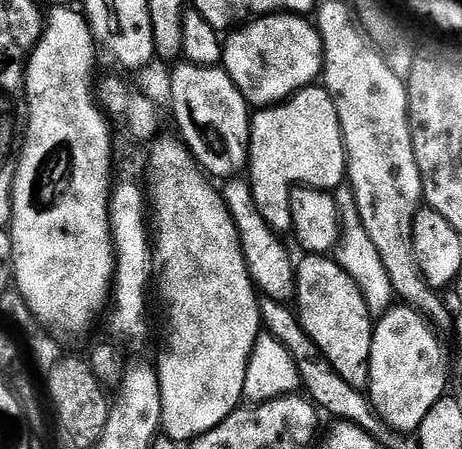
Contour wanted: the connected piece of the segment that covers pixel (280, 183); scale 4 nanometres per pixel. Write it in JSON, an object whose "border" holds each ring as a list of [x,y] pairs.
{"border":[[[321,85],[301,88],[296,95],[264,109],[252,116],[249,129],[249,162],[247,178],[253,189],[257,208],[278,233],[285,233],[293,226],[294,215],[289,212],[289,197],[298,185],[311,187],[314,191],[332,192],[332,187],[344,184],[347,179],[345,162],[345,142],[339,125],[339,113],[333,104],[333,98]]]}

